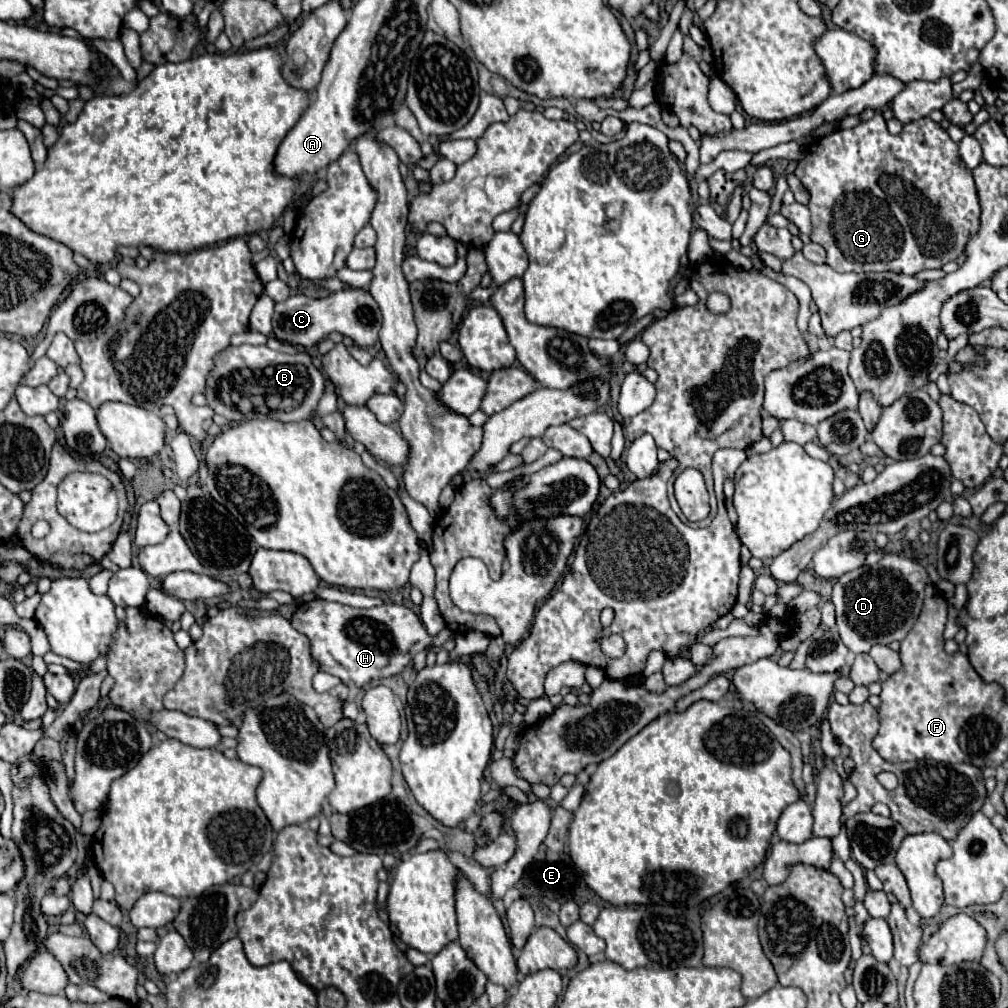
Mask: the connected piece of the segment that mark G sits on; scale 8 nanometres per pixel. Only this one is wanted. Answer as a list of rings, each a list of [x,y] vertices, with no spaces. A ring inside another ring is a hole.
[[[877,113],[871,121],[859,123],[853,129],[837,129],[837,131],[821,137],[819,141],[813,141],[807,147],[803,159],[799,161],[799,165],[795,169],[795,175],[801,179],[801,183],[809,191],[809,211],[811,211],[811,225],[813,225],[813,231],[809,237],[813,243],[819,243],[825,249],[825,253],[827,253],[825,263],[831,269],[835,269],[837,273],[845,273],[845,271],[855,271],[855,273],[893,271],[893,273],[915,275],[915,273],[925,271],[925,269],[941,269],[945,263],[959,259],[963,255],[969,239],[979,231],[981,207],[979,207],[979,197],[977,197],[971,169],[963,163],[963,159],[959,155],[959,145],[949,137],[947,129],[943,129],[939,123],[935,123],[929,117],[903,125],[903,131],[899,135],[891,135],[887,131],[887,125],[885,125],[885,119],[881,113]]]

